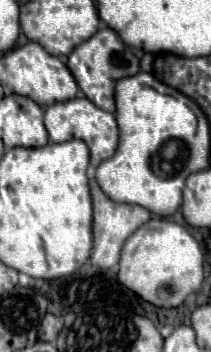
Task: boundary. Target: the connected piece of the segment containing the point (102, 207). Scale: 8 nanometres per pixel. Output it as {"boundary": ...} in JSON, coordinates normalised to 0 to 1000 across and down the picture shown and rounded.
{"boundary":[[[436,509],[427,514],[436,537],[436,571],[445,571],[445,702],[436,702],[436,753],[474,764],[531,764],[569,741],[569,707],[588,685],[664,645],[682,639],[720,611],[701,594],[664,582],[597,582],[597,577],[550,577],[521,560],[493,554],[493,543],[464,531],[464,520]]]}

